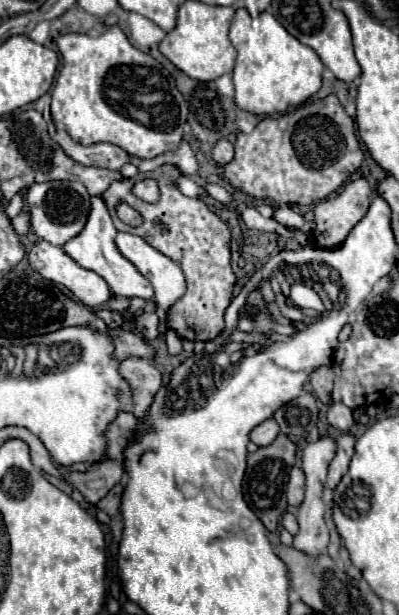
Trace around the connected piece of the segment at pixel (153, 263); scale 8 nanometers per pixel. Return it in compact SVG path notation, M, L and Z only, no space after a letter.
M117 233L115 245L117 245L117 249L121 251L121 255L123 255L125 259L129 259L129 261L137 267L137 271L139 271L143 277L147 277L147 279L151 281L151 285L153 285L153 289L155 289L155 303L157 303L156 314L159 317L158 329L160 337L162 337L166 332L165 310L171 303L175 303L175 301L185 293L185 277L183 277L181 267L179 267L175 261L171 261L169 257L165 257L163 253L159 253L157 249L153 249L149 243L145 243L145 241L143 241L141 237L137 237L137 235Z

